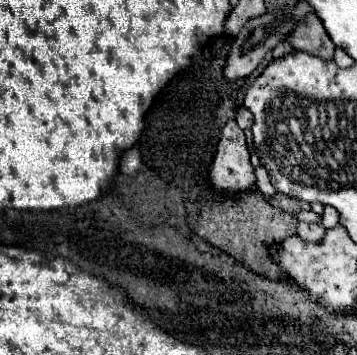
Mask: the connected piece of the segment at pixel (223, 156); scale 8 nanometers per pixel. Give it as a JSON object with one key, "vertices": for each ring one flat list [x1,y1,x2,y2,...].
{"vertices":[[228,120,222,128,222,136,210,164,208,182,216,192,228,194,242,194,256,188,256,174,250,164,246,138,236,120]]}

